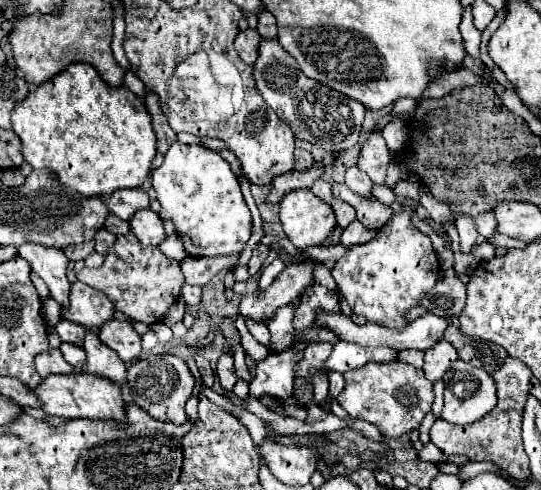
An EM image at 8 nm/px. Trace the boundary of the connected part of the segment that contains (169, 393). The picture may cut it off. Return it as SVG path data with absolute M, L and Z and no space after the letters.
M153 356L147 360L139 360L127 370L127 386L131 402L149 412L153 418L173 424L183 424L187 420L185 402L193 392L195 378L189 372L187 364L177 356Z

